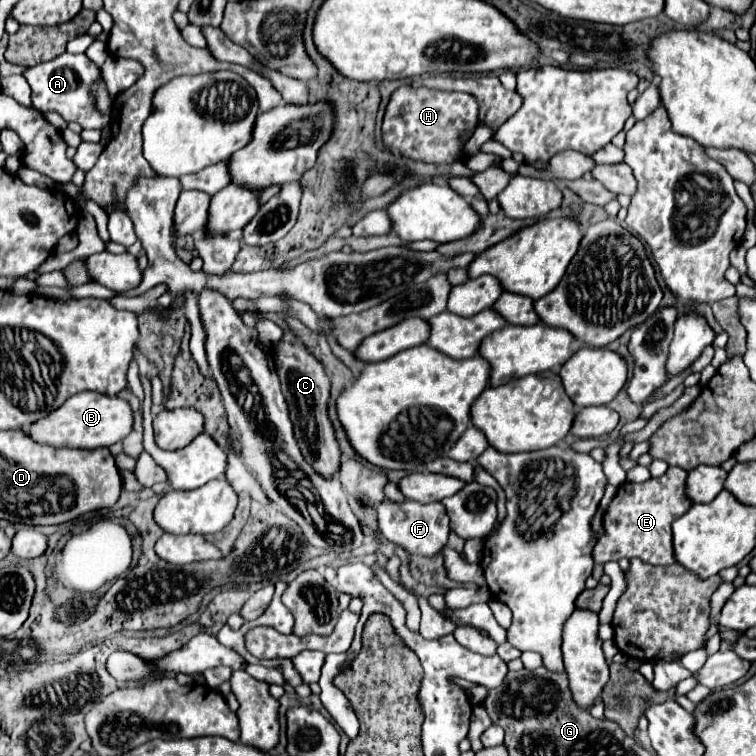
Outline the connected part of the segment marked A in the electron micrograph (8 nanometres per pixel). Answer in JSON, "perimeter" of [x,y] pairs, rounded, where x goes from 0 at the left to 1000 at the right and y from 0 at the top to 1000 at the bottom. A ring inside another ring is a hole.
{"perimeter":[[[83,70],[78,75],[73,75],[70,81],[62,83],[52,83],[41,91],[36,91],[30,97],[41,112],[41,134],[44,142],[52,144],[54,149],[65,149],[73,147],[78,149],[89,163],[99,160],[104,163],[110,171],[136,171],[139,165],[144,165],[147,152],[139,152],[128,144],[126,139],[126,126],[120,123],[123,110],[134,102],[131,89],[126,83],[120,83],[110,70],[107,73],[91,73]]]}

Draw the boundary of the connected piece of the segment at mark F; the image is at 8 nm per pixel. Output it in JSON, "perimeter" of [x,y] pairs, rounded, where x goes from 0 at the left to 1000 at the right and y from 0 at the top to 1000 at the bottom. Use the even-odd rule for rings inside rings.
{"perimeter":[[[507,663],[499,671],[499,700],[507,713],[512,713],[520,721],[528,721],[544,734],[557,737],[575,737],[583,731],[583,726],[591,721],[594,710],[594,687],[589,679],[589,671],[583,665],[552,665],[552,663]],[[573,671],[581,671],[581,676],[570,676]]]}

